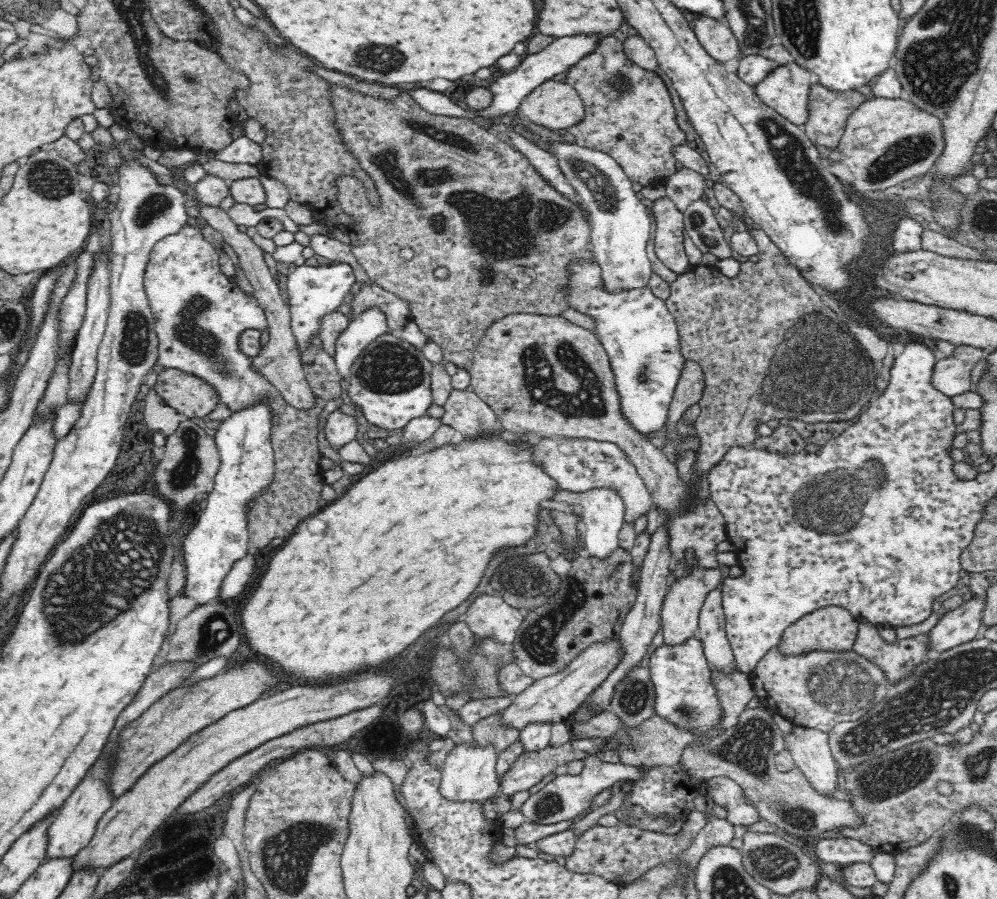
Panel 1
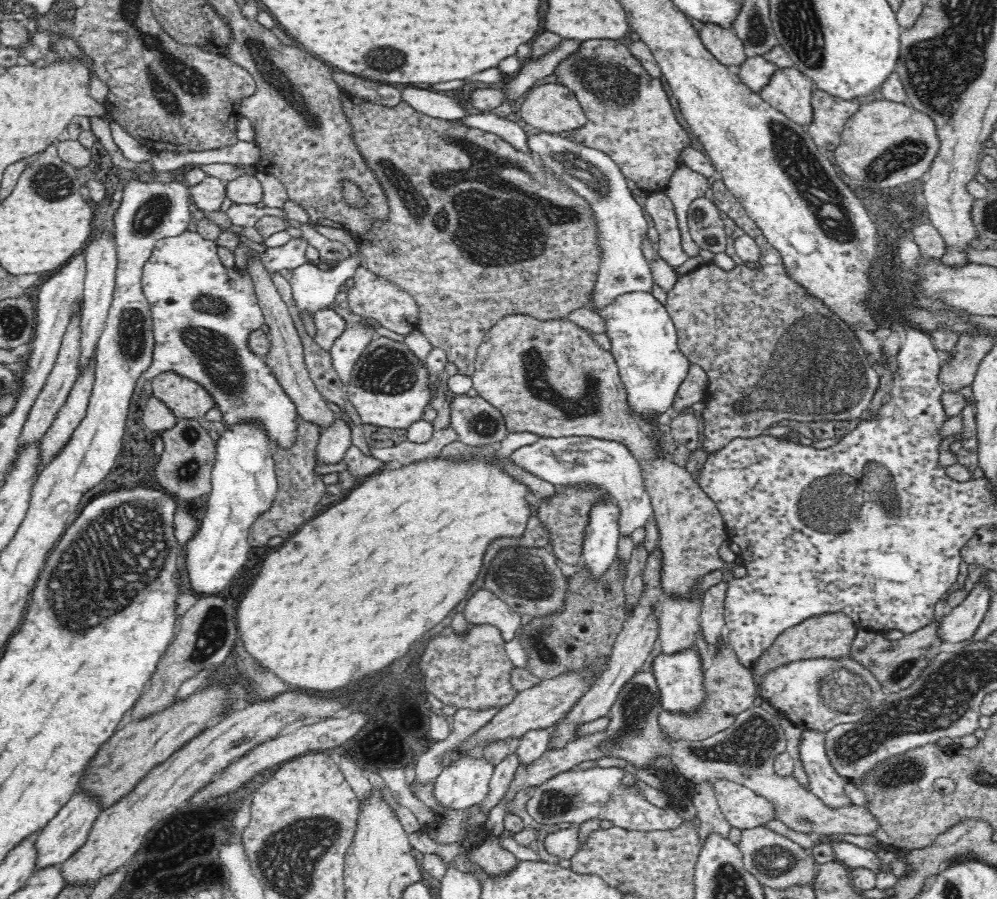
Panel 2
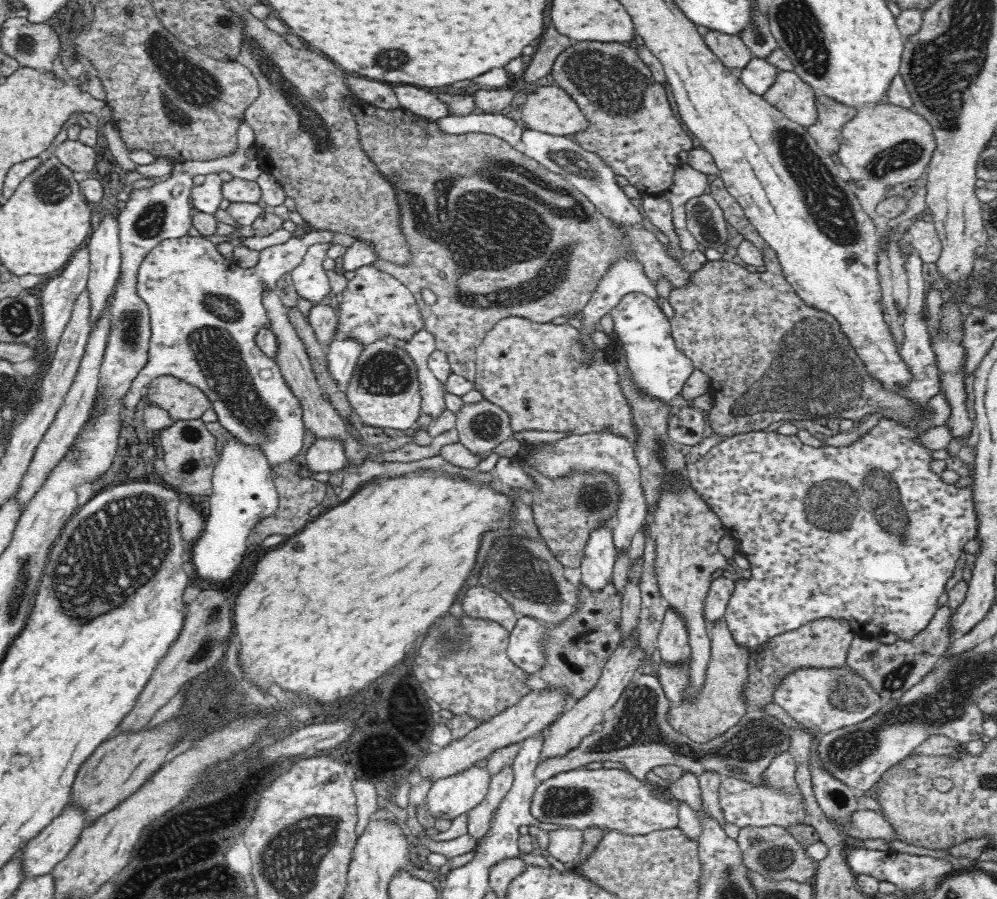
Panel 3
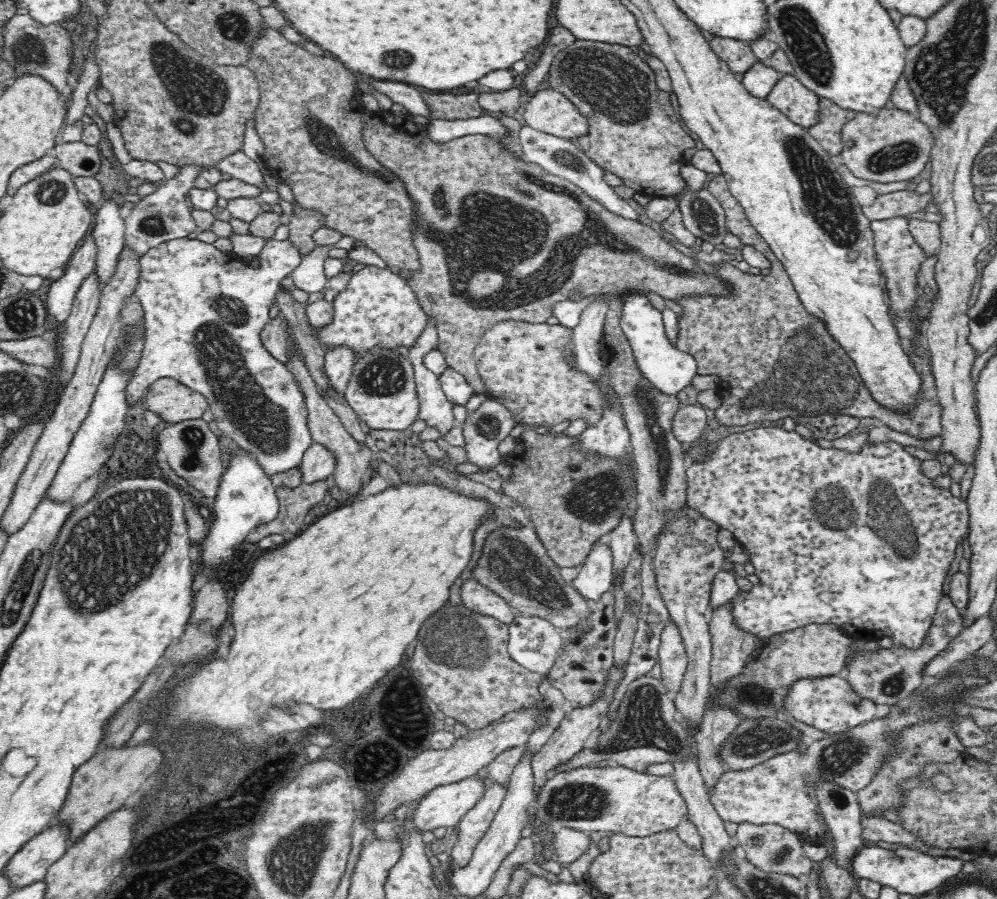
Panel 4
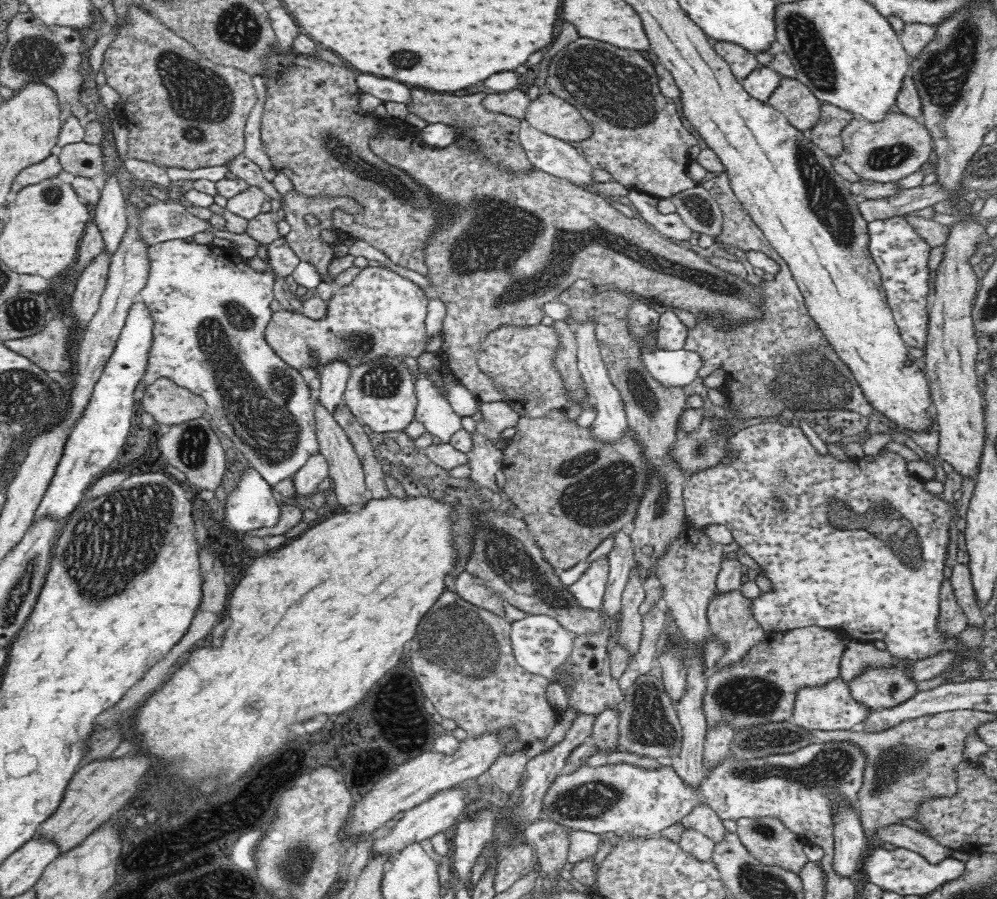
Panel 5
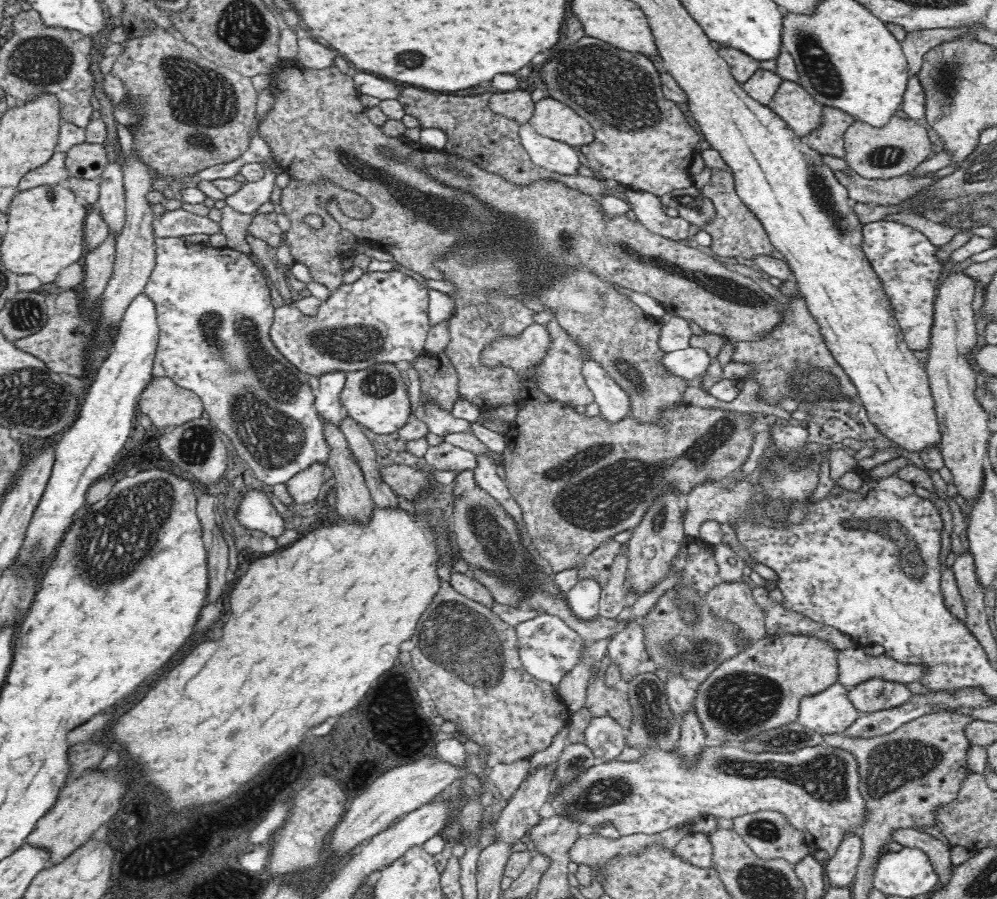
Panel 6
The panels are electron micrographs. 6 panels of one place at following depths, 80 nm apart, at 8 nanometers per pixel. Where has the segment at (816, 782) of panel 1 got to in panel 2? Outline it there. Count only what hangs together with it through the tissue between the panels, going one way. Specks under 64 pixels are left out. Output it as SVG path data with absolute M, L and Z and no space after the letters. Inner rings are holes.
M802 729L798 760L807 774L812 795L818 796L832 808L851 804L844 793L847 780L834 770L828 758L824 731Z

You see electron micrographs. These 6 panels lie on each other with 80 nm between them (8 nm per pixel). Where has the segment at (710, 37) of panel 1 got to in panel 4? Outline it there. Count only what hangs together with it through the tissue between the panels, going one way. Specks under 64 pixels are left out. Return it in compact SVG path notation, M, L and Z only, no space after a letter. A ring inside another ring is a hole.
M714 34L708 42L712 50L730 67L732 73L744 74L757 61L750 45L745 41L722 38L721 35Z

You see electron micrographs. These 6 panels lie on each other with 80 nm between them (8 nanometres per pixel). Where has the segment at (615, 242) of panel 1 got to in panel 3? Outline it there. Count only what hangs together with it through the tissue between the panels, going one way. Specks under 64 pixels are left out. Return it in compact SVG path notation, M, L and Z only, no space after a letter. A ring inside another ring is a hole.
M527 130L522 133L522 142L526 146L524 154L537 160L549 171L559 174L572 186L576 187L587 199L594 203L594 206L602 212L606 219L610 219L618 229L640 226L642 224L642 214L640 210L632 205L631 198L625 193L625 187L616 181L614 169L595 152L590 152L582 148L576 141L569 136L552 135L545 132ZM626 250L620 259L617 259L616 262L610 264L610 268L604 272L604 276L600 278L600 282L598 282L598 286L594 288L592 292L592 296L590 300L586 303L586 306L581 310L582 317L582 337L584 337L584 343L586 343L586 349L592 349L592 351L596 351L594 342L590 339L590 332L593 332L594 325L598 324L598 321L604 317L604 315L608 314L610 308L614 308L618 302L620 302L621 298L624 295L630 294L632 292L639 292L645 294L645 296L649 296L653 298L655 301L658 299L658 292L654 287L653 281L649 280L646 273L643 271L642 263L637 261L635 258L635 252L633 250Z

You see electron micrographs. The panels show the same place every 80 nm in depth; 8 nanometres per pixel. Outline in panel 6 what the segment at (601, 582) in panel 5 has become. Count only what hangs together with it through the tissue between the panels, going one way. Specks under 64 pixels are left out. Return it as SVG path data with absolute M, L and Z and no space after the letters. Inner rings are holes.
M591 576L579 580L566 596L572 612L582 620L592 620L596 614L600 613L599 602L602 589L600 583Z

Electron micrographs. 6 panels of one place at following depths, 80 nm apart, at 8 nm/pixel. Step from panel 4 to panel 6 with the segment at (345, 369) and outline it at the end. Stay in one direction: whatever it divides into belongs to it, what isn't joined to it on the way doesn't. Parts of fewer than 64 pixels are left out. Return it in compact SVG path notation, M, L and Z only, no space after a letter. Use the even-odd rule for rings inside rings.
M332 370L320 374L320 386L315 393L314 406L323 420L338 425L344 415L341 393L346 384L345 370Z

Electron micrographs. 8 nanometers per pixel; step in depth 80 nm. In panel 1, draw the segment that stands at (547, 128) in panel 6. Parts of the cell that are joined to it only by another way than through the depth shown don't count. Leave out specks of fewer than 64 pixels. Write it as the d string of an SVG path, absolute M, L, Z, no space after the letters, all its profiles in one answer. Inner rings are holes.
M550 79L522 99L519 115L534 124L563 132L584 119L585 106L577 90L563 81Z

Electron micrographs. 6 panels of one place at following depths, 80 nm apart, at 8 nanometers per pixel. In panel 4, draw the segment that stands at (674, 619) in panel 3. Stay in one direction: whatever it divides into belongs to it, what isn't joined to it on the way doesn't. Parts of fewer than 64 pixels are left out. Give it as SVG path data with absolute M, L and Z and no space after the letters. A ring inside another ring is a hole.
M671 618L666 622L662 631L658 656L662 681L673 695L678 692L678 688L682 684L688 666L688 655L680 629Z

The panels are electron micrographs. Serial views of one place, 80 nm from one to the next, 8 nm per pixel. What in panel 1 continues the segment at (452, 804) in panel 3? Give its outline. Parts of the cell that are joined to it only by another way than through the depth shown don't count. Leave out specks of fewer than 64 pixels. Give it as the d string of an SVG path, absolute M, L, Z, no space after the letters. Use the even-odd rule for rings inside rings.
M460 743L448 752L441 766L440 790L452 801L480 801L500 795L500 780L496 770L498 751L493 744Z

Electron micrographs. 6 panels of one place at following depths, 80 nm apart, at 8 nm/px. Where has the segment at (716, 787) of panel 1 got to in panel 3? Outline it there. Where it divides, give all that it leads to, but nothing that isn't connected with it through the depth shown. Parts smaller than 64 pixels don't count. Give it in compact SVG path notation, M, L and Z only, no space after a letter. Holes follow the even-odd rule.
M788 751L777 754L770 763L770 766L765 770L763 774L769 782L769 787L764 785L758 785L757 787L752 783L738 780L732 777L722 777L719 786L719 801L722 808L725 819L728 823L740 827L740 829L748 827L789 827L796 824L802 825L807 823L807 808L803 802L803 796L801 790L798 788L798 783L794 779L794 758L788 753Z

